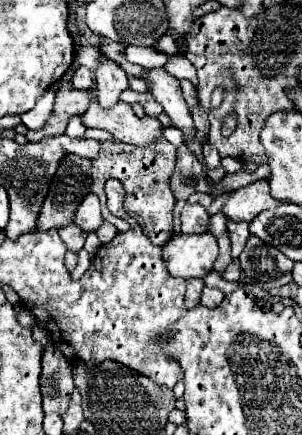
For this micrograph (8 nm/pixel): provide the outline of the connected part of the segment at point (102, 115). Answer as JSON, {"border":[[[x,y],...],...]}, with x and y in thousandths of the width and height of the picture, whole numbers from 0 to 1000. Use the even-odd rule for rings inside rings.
{"border":[[[315,234],[275,262],[275,285],[288,294],[341,294],[374,308],[381,322],[440,336],[500,336],[540,313],[540,285],[520,271],[474,267],[454,271],[427,239],[394,234],[374,248],[334,248]]]}

